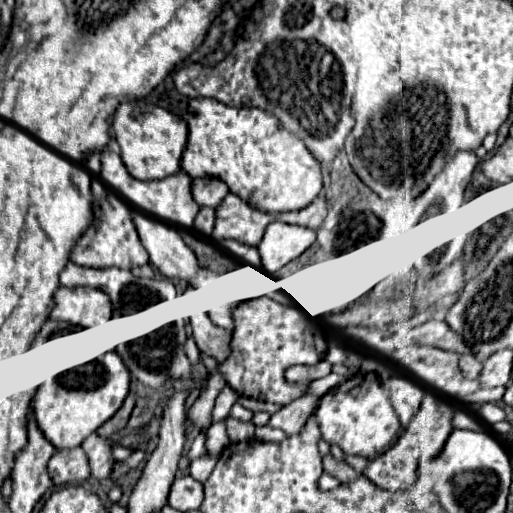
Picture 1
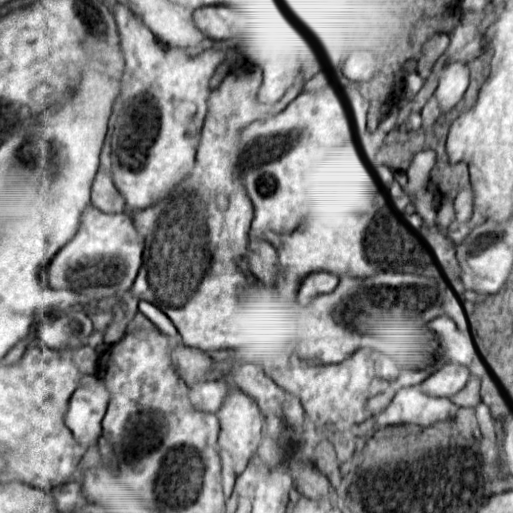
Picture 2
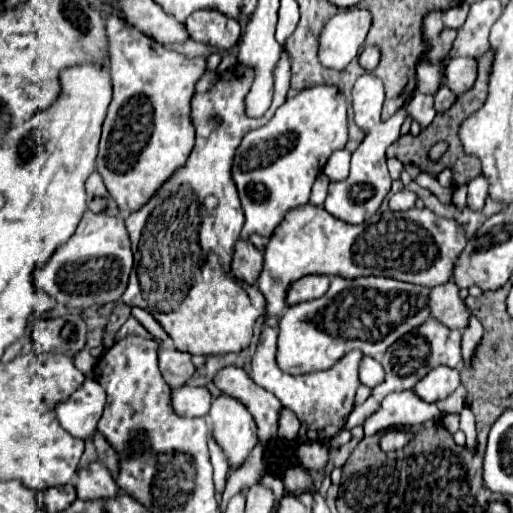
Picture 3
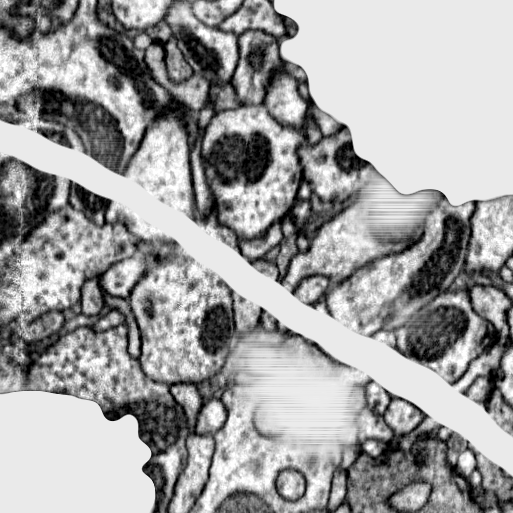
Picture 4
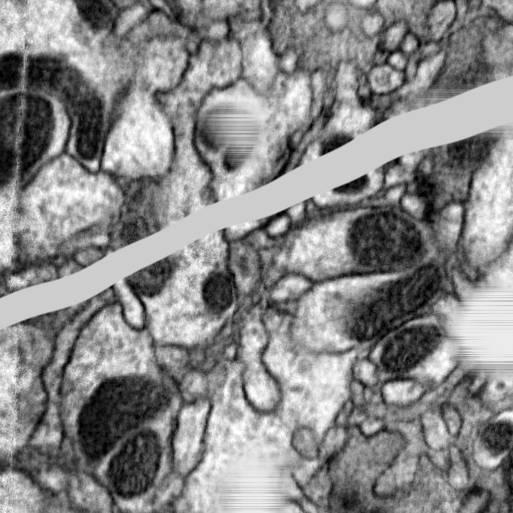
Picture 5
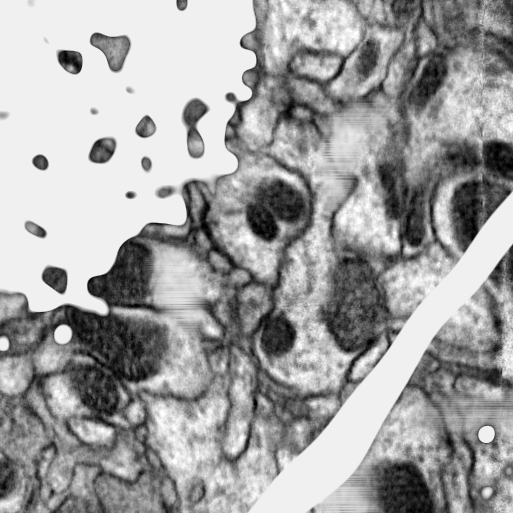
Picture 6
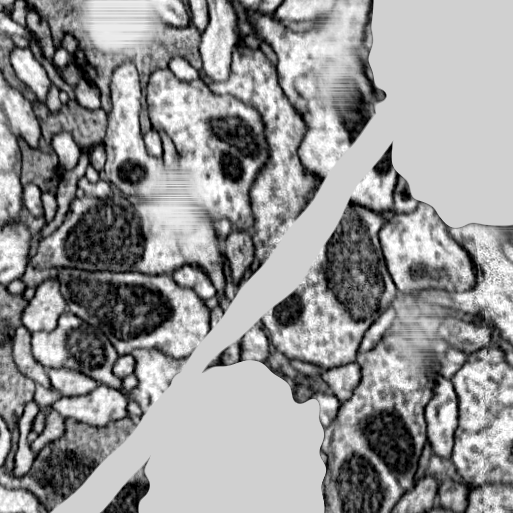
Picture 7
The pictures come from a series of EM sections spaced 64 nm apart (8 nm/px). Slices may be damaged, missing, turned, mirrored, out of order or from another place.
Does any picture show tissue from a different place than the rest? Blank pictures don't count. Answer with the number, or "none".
1

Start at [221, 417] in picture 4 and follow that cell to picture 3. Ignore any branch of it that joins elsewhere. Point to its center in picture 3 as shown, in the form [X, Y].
[187, 402]

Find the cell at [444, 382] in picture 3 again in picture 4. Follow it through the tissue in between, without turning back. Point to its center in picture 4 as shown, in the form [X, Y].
[402, 417]

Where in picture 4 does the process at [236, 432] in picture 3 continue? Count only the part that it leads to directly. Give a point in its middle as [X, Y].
[192, 483]

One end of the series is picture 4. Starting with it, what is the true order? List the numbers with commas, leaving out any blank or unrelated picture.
4, 5, 6, 7, 2, 3

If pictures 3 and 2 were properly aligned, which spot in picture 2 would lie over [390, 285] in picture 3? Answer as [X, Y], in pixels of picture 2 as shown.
[399, 279]

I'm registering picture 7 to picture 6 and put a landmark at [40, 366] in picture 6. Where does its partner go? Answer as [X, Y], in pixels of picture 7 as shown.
[23, 326]

